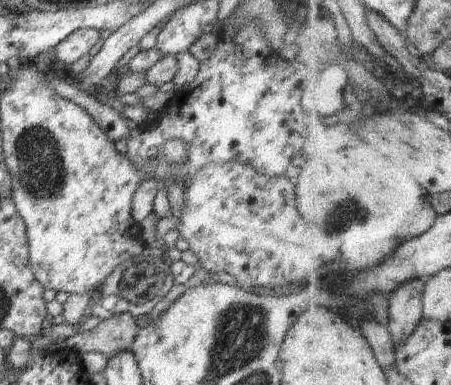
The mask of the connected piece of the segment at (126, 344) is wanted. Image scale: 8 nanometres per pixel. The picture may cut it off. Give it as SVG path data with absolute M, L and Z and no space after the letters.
M128 312L110 316L102 320L91 330L80 331L70 336L68 343L74 343L74 349L102 353L107 359L121 353L130 352L134 337L139 331L135 317Z

